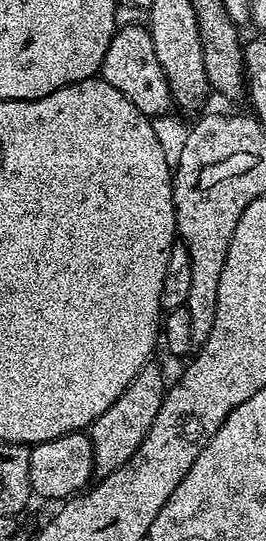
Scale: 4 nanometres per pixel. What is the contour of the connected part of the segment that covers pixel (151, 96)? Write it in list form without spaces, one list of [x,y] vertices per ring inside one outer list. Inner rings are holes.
[[[145,24],[124,25],[115,32],[102,60],[100,76],[109,85],[116,87],[116,91],[123,93],[132,103],[136,103],[138,110],[146,117],[153,119],[171,112],[168,79],[156,59],[152,35]]]

